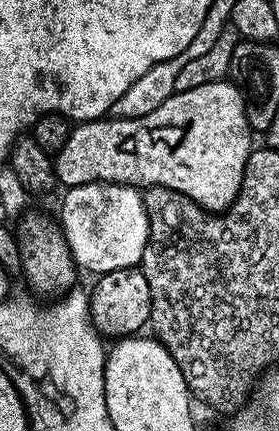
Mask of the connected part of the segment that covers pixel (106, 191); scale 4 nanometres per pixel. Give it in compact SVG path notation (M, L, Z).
M90 181L66 190L59 205L58 226L67 240L74 263L92 275L134 269L143 260L149 239L149 219L142 192L133 185Z

